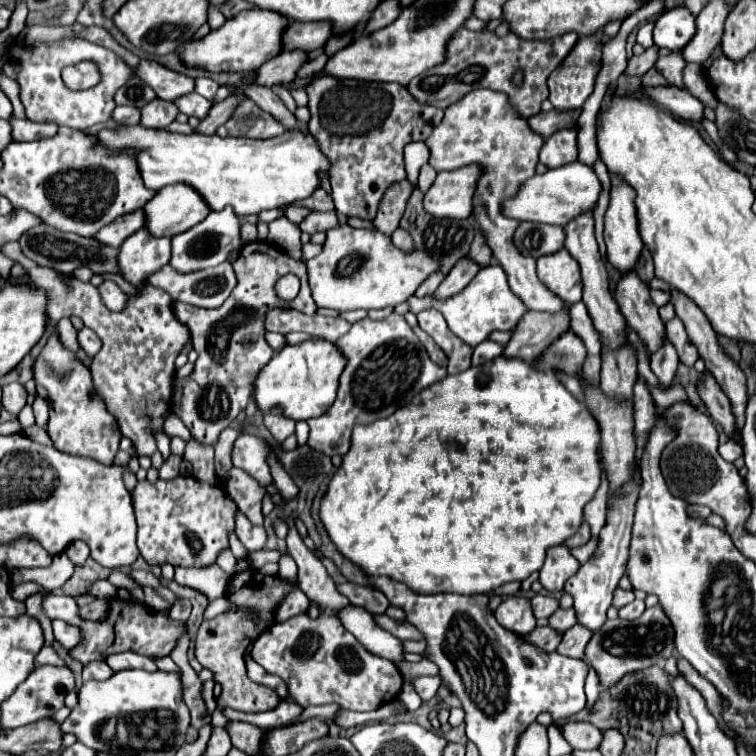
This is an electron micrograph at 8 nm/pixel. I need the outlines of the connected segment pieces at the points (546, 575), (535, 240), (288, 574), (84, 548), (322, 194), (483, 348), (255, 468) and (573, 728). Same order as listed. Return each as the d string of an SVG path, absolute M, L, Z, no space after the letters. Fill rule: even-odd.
M565 544L561 546L553 546L551 550L547 550L547 558L545 564L539 570L539 580L543 584L545 590L549 592L557 592L563 590L565 582L579 570L579 562L573 558L573 554L569 552L569 548Z
M521 222L513 234L513 244L523 256L545 256L563 248L565 234L561 226L541 226L533 222Z
M282 555L279 562L278 576L292 585L297 585L297 565L289 555Z
M75 540L75 542L69 544L69 548L65 550L65 554L67 554L67 558L69 558L75 566L81 566L81 564L85 564L85 560L89 558L89 546L87 546L85 542L81 542L81 540Z
M317 190L317 194L313 194L313 198L307 198L305 202L297 202L297 204L299 206L309 206L315 212L319 212L319 210L331 210L333 208L331 196L325 190Z
M485 340L485 342L481 342L481 344L477 344L477 346L475 346L475 352L473 352L471 364L473 364L473 366L479 366L479 364L483 364L485 360L497 358L499 354L501 354L501 346L499 346L499 344L495 344L495 342Z
M241 434L233 446L233 466L251 474L261 486L267 486L273 480L267 464L269 452L271 448L265 440L251 434Z
M581 720L563 722L561 732L565 740L577 750L595 750L603 738L603 734L591 722L581 722Z

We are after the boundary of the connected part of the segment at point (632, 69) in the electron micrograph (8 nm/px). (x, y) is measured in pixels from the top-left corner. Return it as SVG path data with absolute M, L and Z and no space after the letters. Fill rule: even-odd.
M651 46L651 48L647 48L641 56L633 56L633 58L629 60L625 72L631 74L631 76L643 76L643 74L655 64L657 56L659 56L659 48L657 48L657 46Z

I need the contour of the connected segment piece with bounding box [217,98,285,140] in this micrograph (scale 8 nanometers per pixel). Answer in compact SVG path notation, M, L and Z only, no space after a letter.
M243 98L233 110L227 124L223 124L217 134L225 136L243 136L243 138L273 138L285 132L285 126L277 122L271 114L263 112L251 98Z

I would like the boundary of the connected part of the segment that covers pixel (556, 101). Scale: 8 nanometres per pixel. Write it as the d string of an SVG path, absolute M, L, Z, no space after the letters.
M593 34L593 36L585 36L579 38L577 46L571 50L571 54L565 58L565 62L553 70L553 74L549 76L549 100L555 106L555 110L559 112L571 112L571 110L579 110L585 100L591 96L593 86L595 86L595 78L599 72L599 62L601 62L601 46L599 46L599 38L601 34Z

